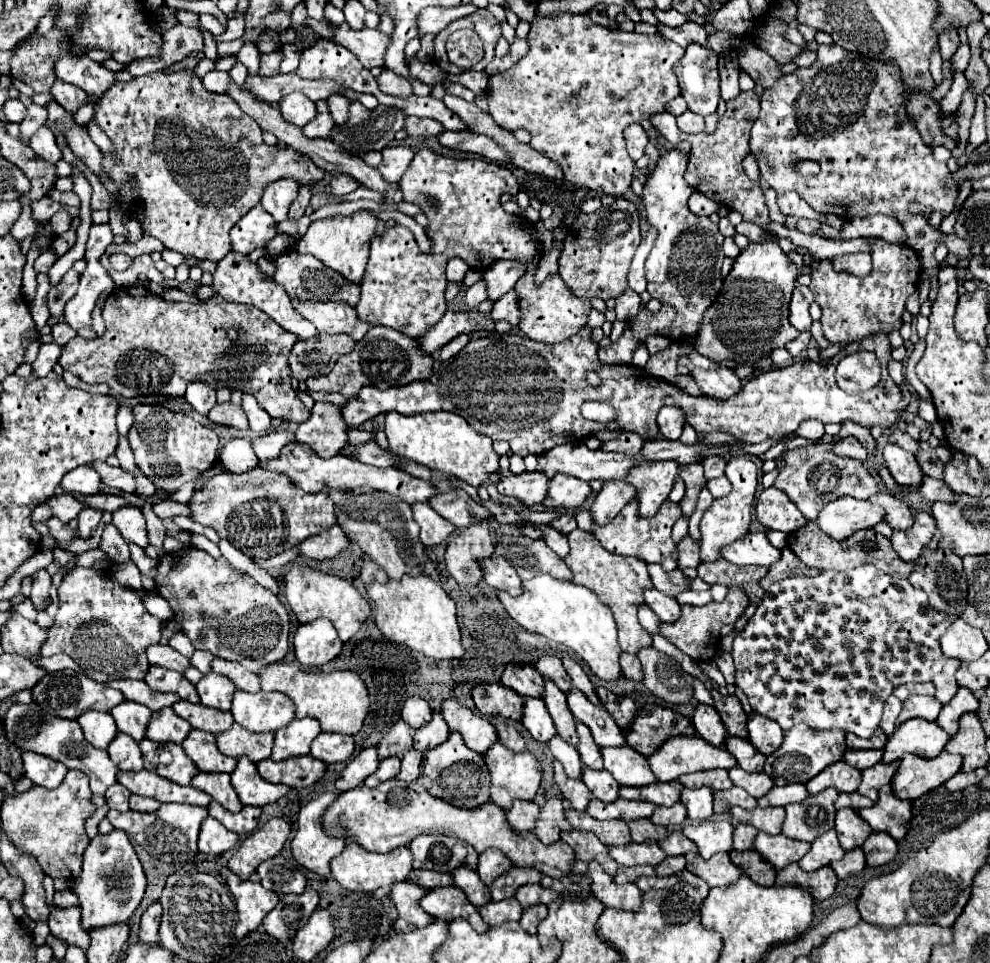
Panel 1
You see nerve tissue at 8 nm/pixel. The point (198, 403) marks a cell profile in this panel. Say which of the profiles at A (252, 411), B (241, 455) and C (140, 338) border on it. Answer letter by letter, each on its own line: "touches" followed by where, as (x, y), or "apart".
A: apart
B: apart
C: touches (203, 382)

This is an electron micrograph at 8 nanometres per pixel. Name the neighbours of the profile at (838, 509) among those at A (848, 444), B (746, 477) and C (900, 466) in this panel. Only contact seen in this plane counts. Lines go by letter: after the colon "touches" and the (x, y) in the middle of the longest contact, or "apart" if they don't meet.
A: apart
B: apart
C: apart

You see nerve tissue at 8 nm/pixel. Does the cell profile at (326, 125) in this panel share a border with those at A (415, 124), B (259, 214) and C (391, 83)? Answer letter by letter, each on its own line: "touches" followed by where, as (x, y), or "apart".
A: apart
B: apart
C: apart

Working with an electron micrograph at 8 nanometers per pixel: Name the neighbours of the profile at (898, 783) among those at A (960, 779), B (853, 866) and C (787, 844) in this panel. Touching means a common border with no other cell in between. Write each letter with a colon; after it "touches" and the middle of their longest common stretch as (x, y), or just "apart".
A: touches (952, 776)
B: apart
C: apart

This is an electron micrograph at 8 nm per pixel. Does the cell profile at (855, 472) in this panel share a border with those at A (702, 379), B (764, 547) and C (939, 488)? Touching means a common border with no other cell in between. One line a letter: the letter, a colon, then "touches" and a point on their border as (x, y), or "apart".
A: apart
B: apart
C: apart

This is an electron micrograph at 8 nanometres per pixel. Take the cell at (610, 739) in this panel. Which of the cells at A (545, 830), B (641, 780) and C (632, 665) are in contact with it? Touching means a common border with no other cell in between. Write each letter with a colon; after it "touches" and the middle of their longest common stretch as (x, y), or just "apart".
A: apart
B: touches (613, 746)
C: apart

